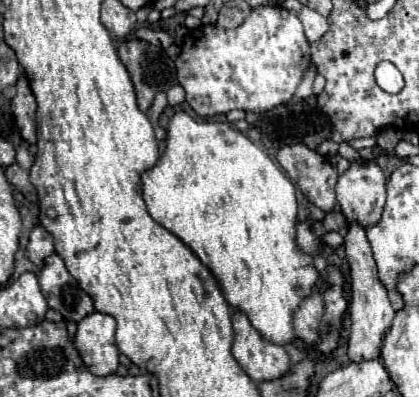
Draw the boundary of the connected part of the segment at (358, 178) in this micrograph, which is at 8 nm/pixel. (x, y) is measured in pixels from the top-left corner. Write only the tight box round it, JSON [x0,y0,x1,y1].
[336,162,386,228]

